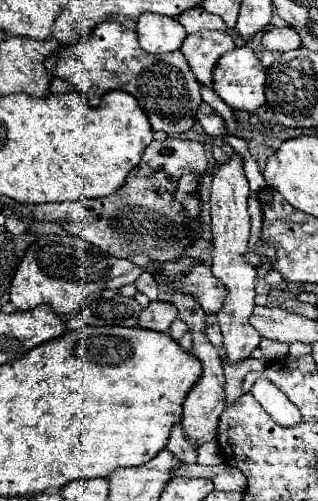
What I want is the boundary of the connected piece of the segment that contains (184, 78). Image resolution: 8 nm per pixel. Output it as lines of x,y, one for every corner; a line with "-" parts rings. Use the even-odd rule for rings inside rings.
108,21
100,23
86,41
78,41
74,45
62,45
54,55
50,55
46,59
46,69
54,77
60,77
60,79
68,81
70,85
78,87
78,91
86,97
90,107
98,107
102,95
108,93
108,91
120,89
120,91
130,93
132,97
136,97
136,101
140,103
140,107
148,115
152,129
154,131
164,131
168,135
190,131
194,127
194,123
196,123
196,111
198,111
198,107
202,103
200,85
196,83
194,73
190,71
182,51
172,51
172,53
166,53
166,55
150,55
150,53
142,51
142,47
138,47
136,33
132,29
122,27
120,23
108,23
-
108,73
114,73
120,79
120,85
98,85
100,79
104,75
108,75

